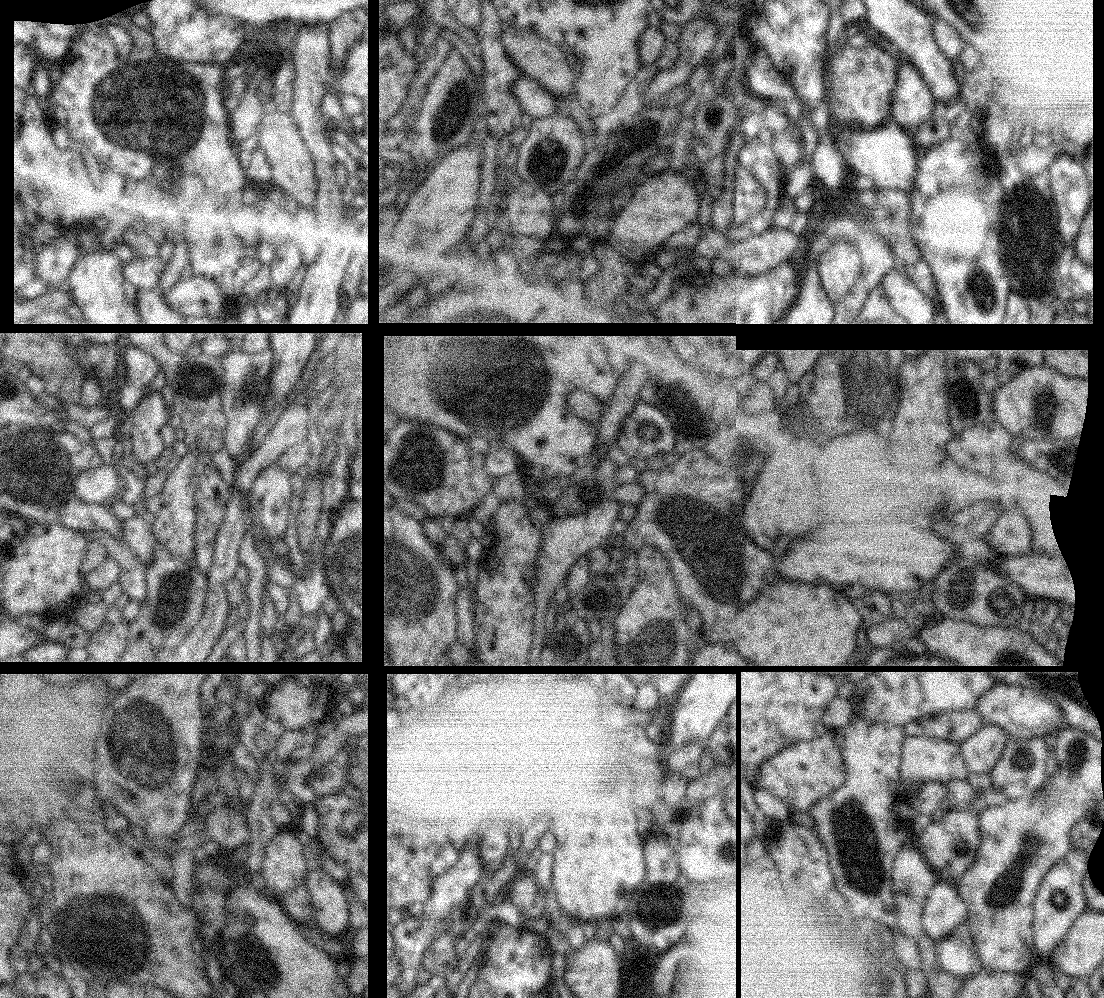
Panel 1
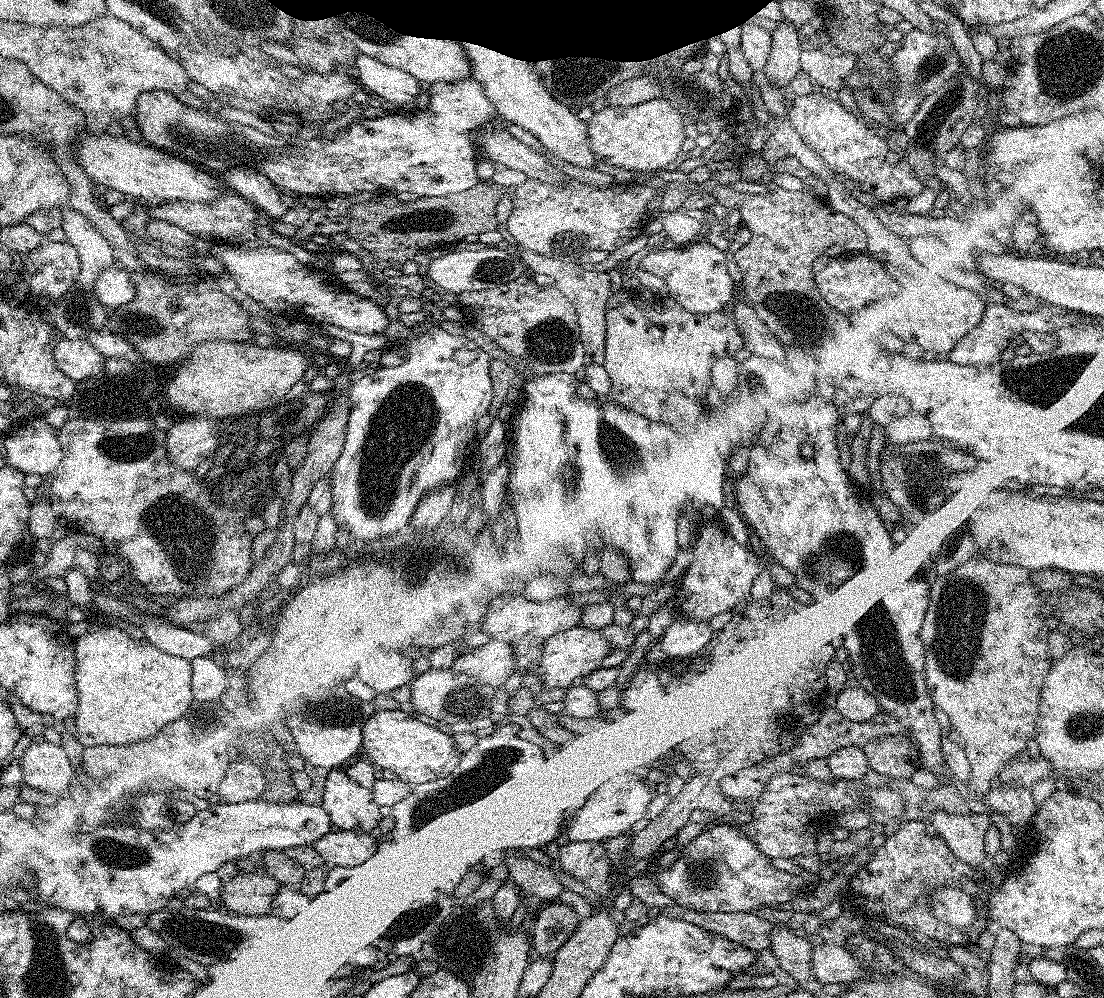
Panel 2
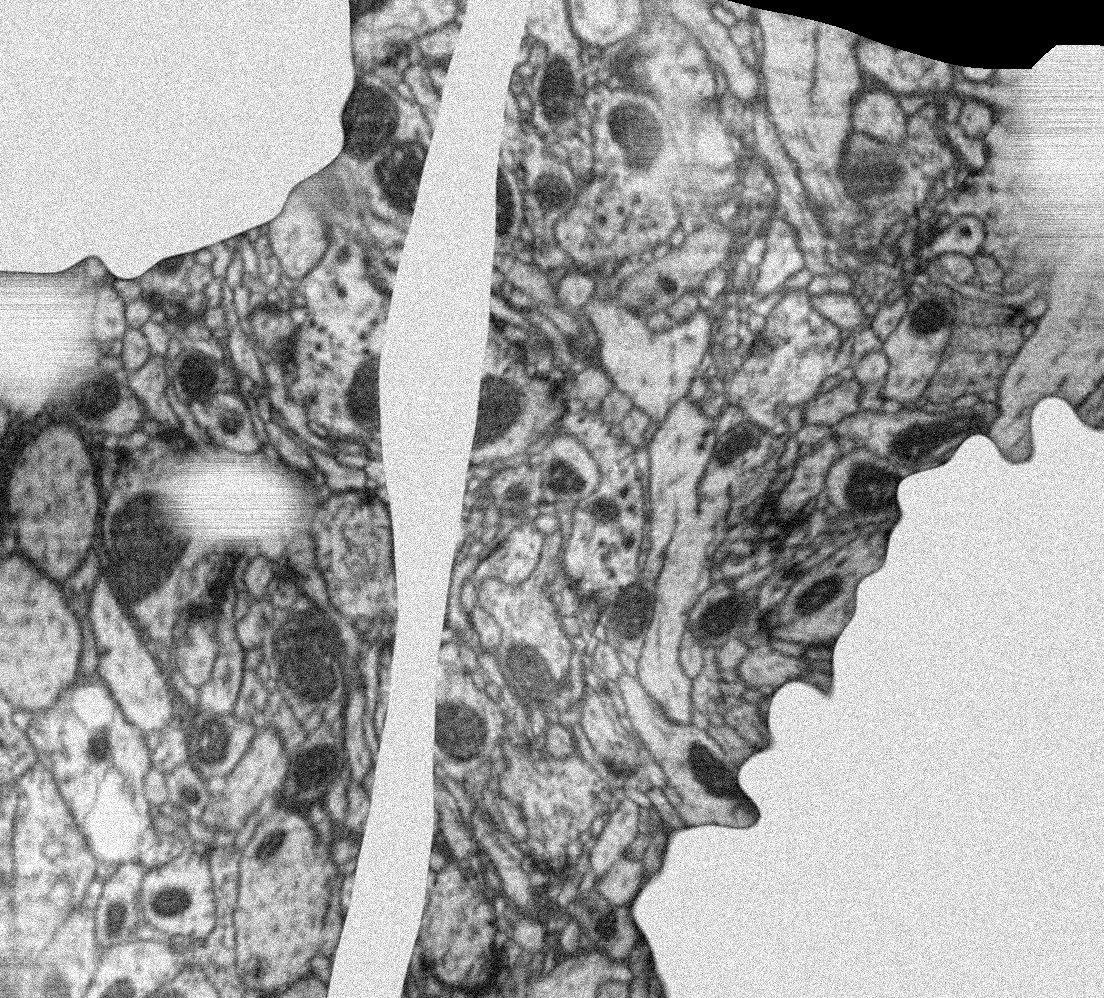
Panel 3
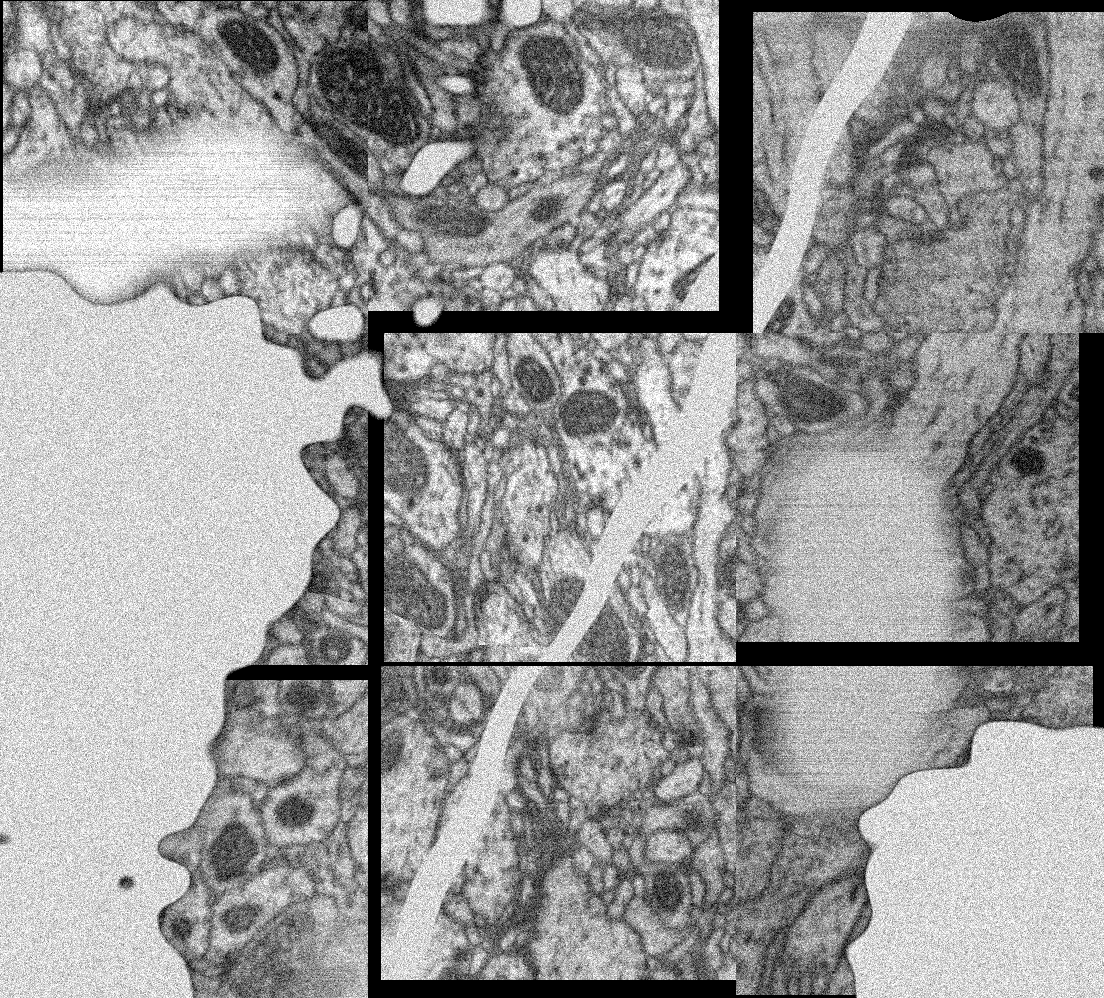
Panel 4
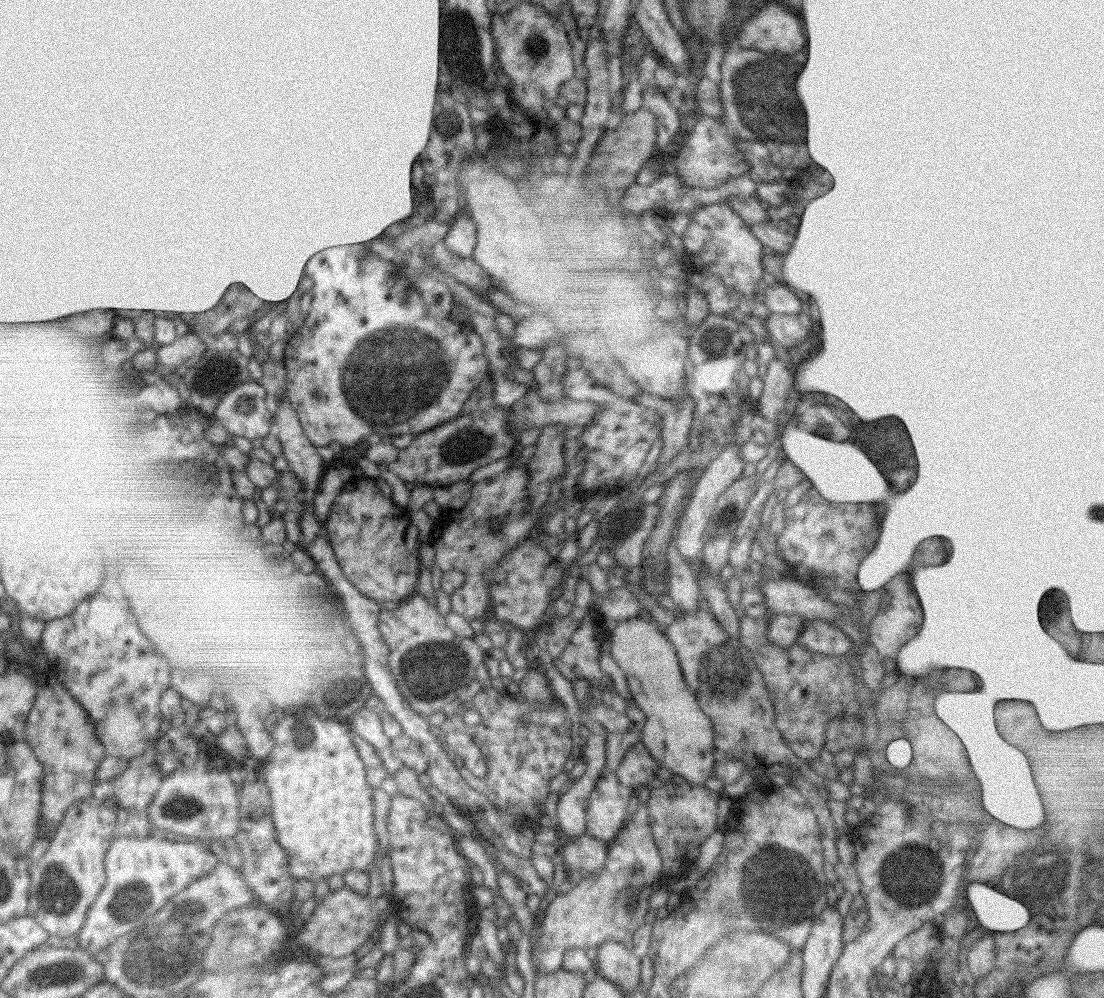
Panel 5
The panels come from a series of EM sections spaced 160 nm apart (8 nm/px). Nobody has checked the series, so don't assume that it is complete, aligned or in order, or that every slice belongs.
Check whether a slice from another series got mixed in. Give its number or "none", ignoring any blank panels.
2

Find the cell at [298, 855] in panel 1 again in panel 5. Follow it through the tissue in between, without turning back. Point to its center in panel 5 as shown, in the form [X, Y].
[609, 804]

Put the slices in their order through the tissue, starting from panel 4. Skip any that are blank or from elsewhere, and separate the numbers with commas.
4, 3, 5, 1

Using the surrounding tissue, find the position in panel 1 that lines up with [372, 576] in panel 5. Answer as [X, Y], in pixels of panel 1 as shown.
[516, 623]

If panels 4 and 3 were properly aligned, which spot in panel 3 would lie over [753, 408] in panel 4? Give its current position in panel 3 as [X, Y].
[798, 490]

